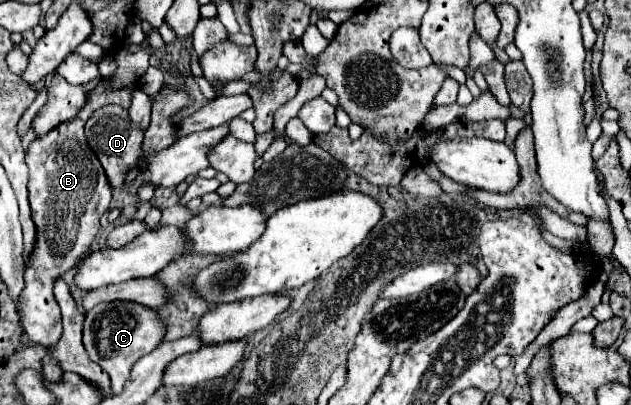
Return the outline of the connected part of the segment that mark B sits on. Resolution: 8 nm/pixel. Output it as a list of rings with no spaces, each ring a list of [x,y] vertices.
[[[103,77],[89,93],[89,103],[77,113],[77,117],[53,127],[47,135],[33,139],[25,155],[25,163],[29,167],[29,203],[37,225],[37,243],[25,269],[25,287],[19,295],[17,313],[27,339],[43,345],[45,349],[55,345],[61,337],[61,313],[53,297],[53,281],[85,257],[99,231],[99,221],[111,203],[109,181],[99,159],[95,155],[85,155],[87,141],[83,133],[85,121],[99,107],[115,103],[129,109],[131,95],[139,89],[139,83],[113,89],[111,81],[113,77]]]

